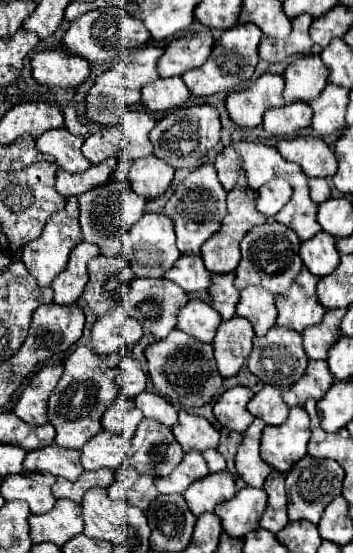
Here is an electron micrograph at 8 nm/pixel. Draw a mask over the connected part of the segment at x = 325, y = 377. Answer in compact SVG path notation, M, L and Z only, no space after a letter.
M310 360L304 378L300 378L300 382L296 382L296 386L284 394L284 402L288 406L304 406L308 398L320 400L332 388L332 382L334 378L326 360Z

